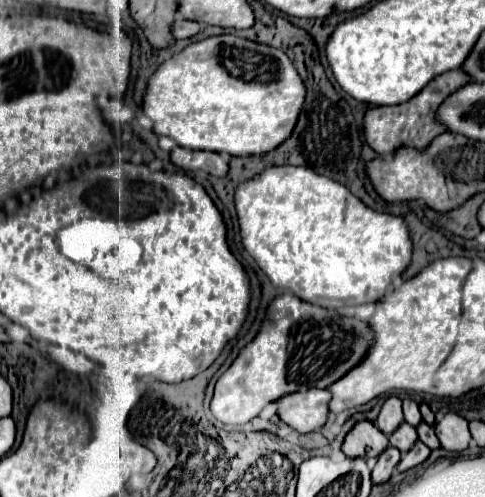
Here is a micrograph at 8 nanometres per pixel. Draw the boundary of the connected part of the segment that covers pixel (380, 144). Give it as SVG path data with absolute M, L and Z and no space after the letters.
M457 69L445 71L437 77L433 77L409 101L399 103L399 105L385 105L385 107L369 109L363 117L363 135L365 135L367 145L379 155L389 155L389 151L393 151L393 147L399 147L399 143L413 143L413 145L425 149L433 137L437 137L445 131L437 121L433 121L433 107L437 107L437 103L441 103L441 99L445 99L445 95L449 95L449 91L455 91L457 87L463 87L465 83L469 83L469 79L465 79L465 75L461 75Z

